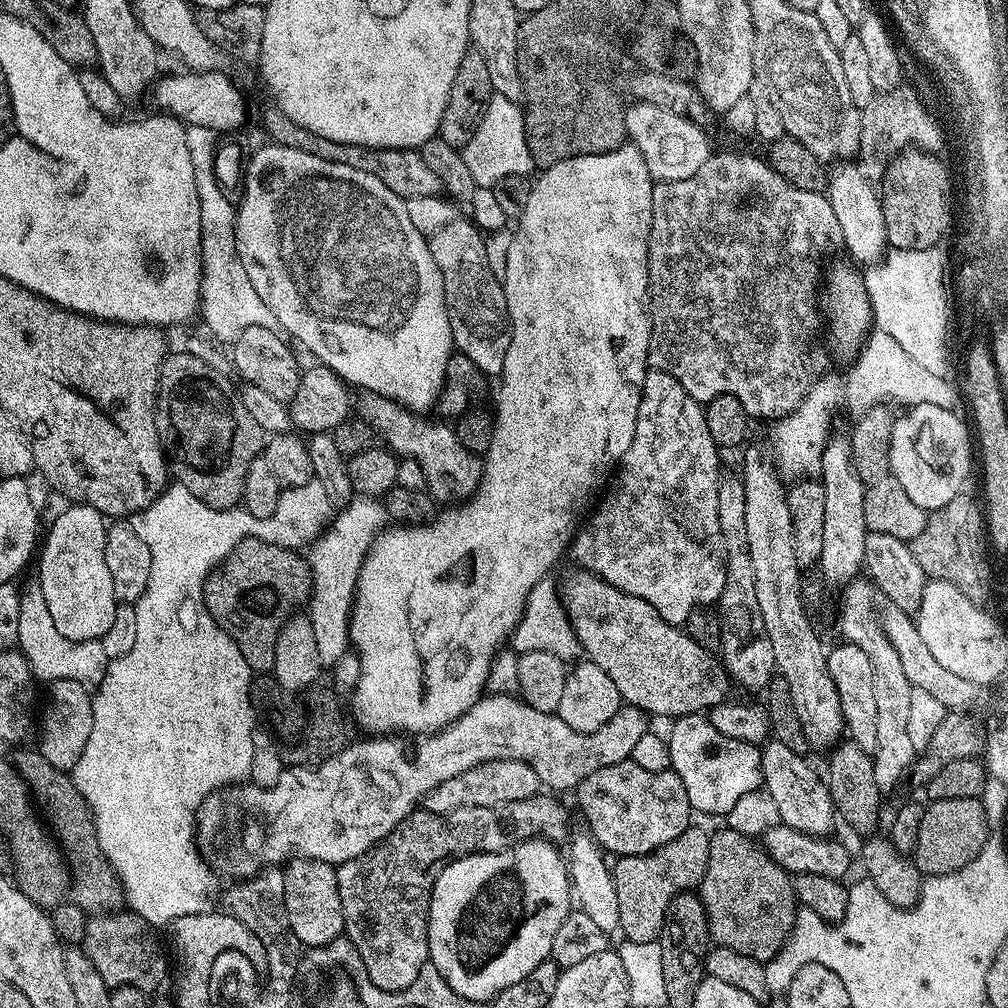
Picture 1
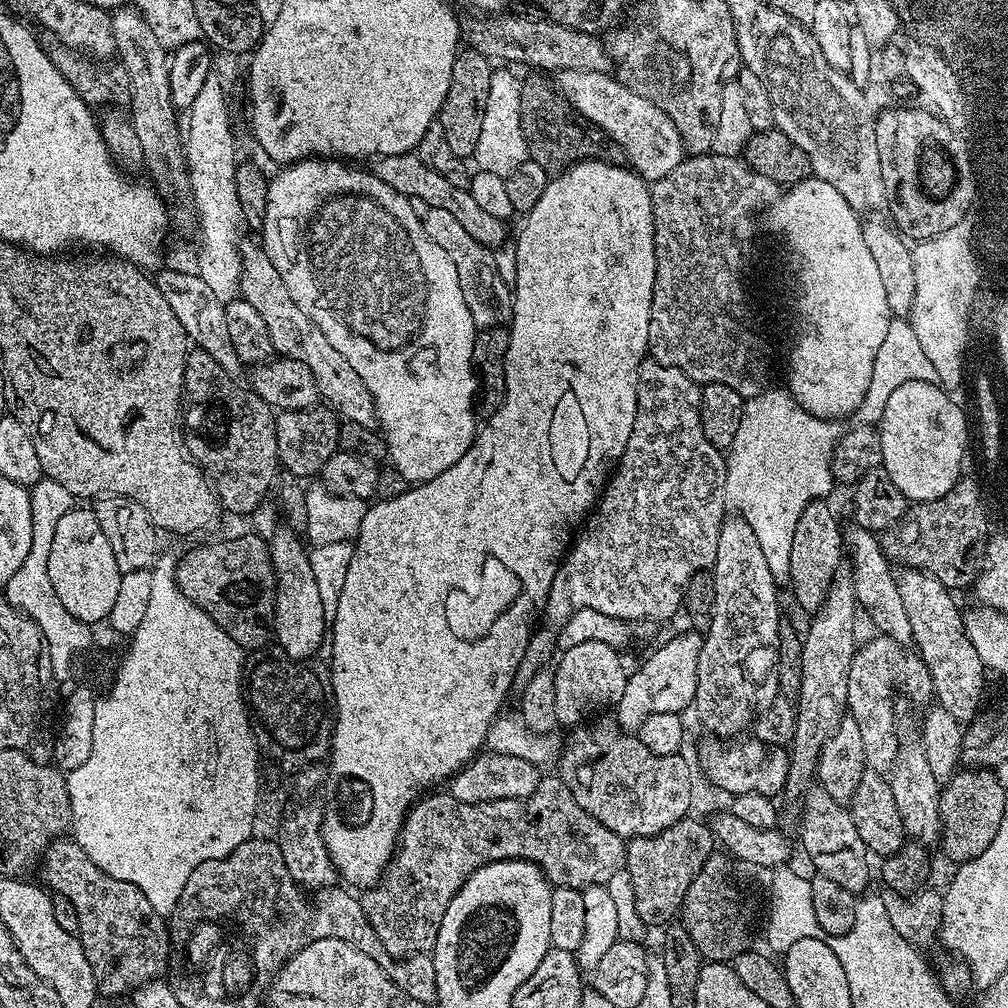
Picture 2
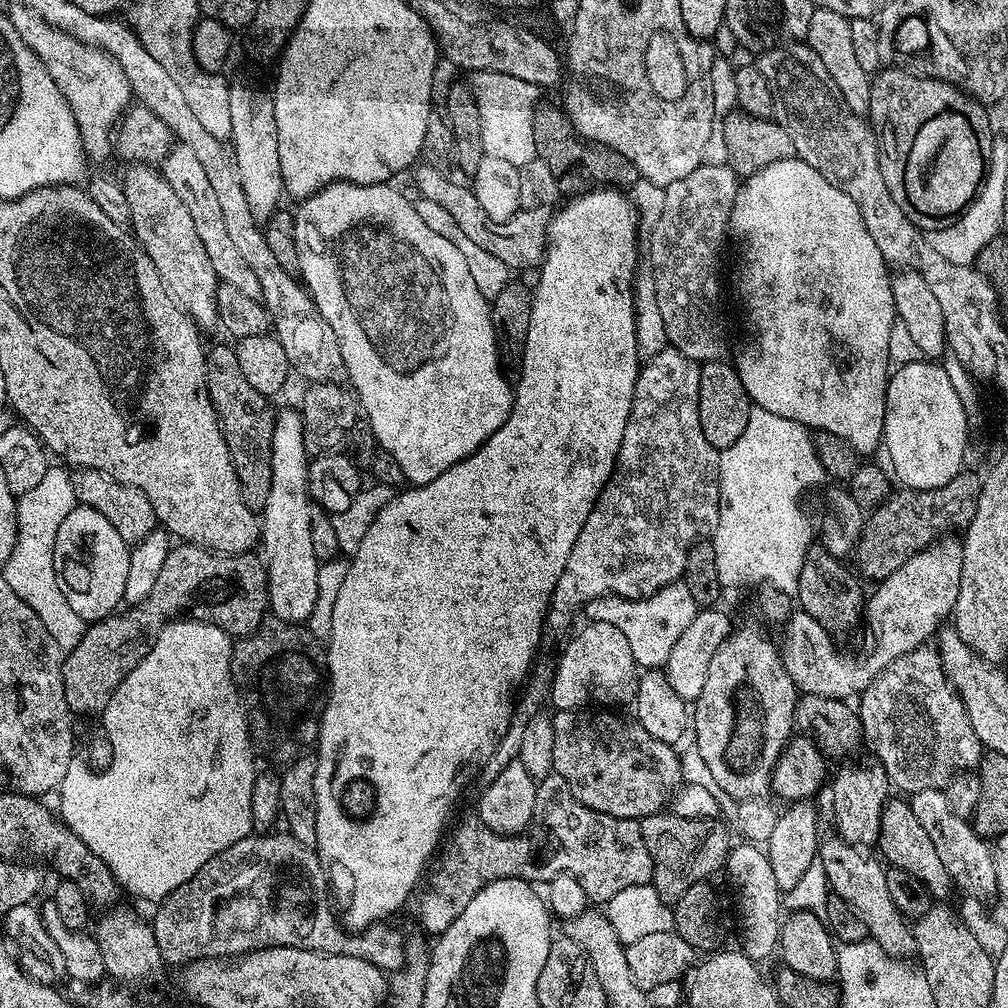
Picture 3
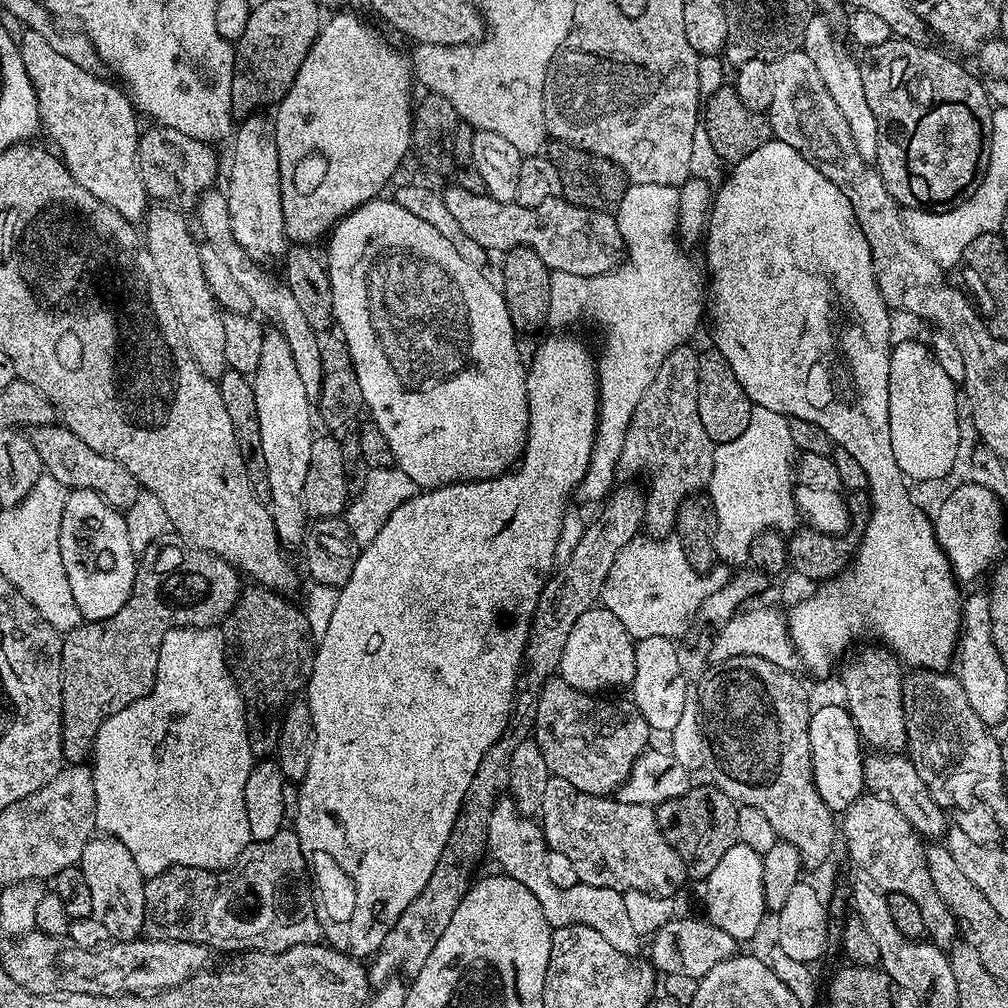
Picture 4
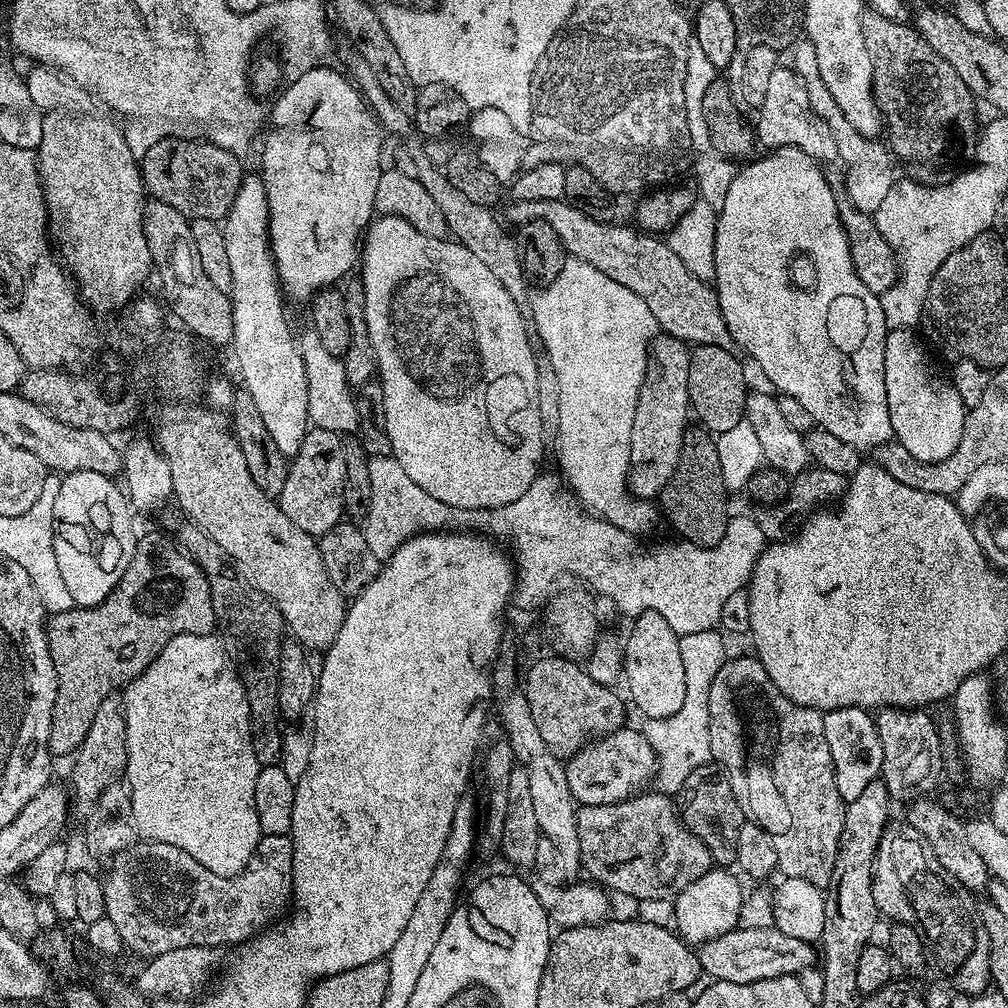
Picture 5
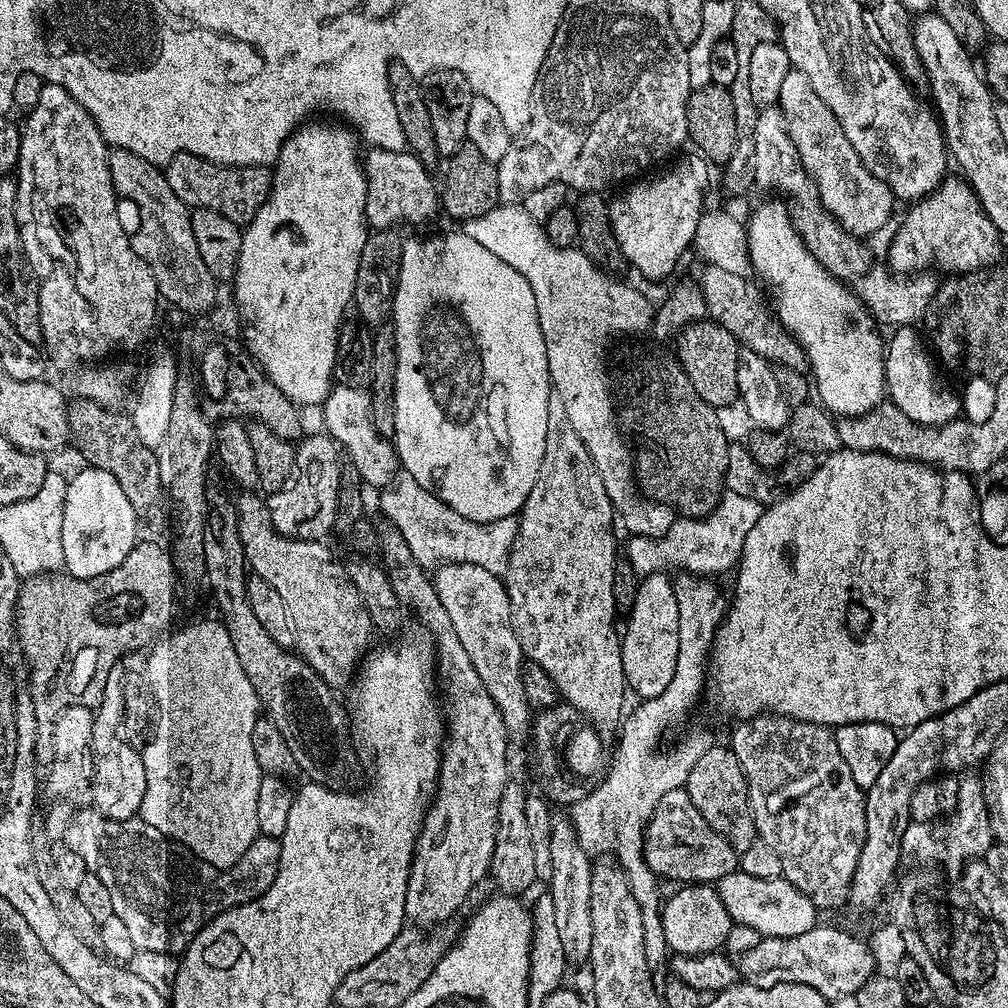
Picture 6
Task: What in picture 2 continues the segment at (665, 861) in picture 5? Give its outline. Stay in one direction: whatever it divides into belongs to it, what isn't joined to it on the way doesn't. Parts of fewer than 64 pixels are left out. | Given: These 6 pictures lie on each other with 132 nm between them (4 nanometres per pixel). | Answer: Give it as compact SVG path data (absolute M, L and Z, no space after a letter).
M541 775L534 794L530 794L521 800L462 802L458 798L451 796L447 791L440 791L444 790L433 791L431 794L428 794L433 794L433 796L425 795L423 798L415 801L415 804L411 807L411 810L404 819L404 827L400 829L400 839L398 841L394 863L391 865L390 871L381 876L375 886L369 887L367 891L365 891L368 892L365 896L361 895L359 897L360 904L364 907L364 913L370 922L370 926L374 926L374 934L378 934L378 940L382 942L382 946L386 946L386 950L393 958L417 956L420 952L431 953L432 949L436 947L438 930L440 929L442 918L446 914L446 906L450 906L454 894L458 894L458 890L462 890L462 886L470 878L470 874L474 874L482 866L486 866L487 864L493 864L499 860L525 860L531 864L537 864L537 866L544 871L544 878L549 884L578 889L583 889L587 885L606 885L608 880L614 877L615 873L625 867L626 841L624 837L614 834L614 830L606 830L606 826L602 826L602 822L590 818L590 814L586 814L586 810L582 810L582 806L578 806L578 802L574 802L574 794L570 794L570 786L566 786L566 782L561 780L559 775Z

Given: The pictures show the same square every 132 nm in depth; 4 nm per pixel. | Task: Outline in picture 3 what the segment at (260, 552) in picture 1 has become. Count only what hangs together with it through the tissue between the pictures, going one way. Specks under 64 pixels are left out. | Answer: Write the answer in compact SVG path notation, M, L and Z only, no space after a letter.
M177 543L158 573L154 590L127 610L89 623L82 642L63 657L68 708L77 717L99 717L122 678L146 658L164 625L177 618L201 620L218 626L228 636L239 638L259 630L269 612L268 569L259 555L252 552L217 554L196 544Z

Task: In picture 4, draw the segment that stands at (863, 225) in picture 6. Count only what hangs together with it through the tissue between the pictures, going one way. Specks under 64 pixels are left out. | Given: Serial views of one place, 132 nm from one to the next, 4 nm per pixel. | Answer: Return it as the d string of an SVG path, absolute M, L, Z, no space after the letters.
M813 14L806 25L806 32L802 51L814 62L818 69L818 75L830 92L830 98L834 98L838 110L842 110L842 118L846 118L846 126L850 128L852 147L862 154L862 158L872 162L876 159L876 147L878 146L878 122L874 122L874 113L870 111L870 105L866 103L866 93L862 87L862 74L857 57L851 56L842 45L836 41L832 28L820 14Z

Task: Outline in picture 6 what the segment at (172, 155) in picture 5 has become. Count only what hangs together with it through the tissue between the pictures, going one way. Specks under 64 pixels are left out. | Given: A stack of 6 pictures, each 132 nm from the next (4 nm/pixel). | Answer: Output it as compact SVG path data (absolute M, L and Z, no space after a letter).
M189 152L178 153L163 169L163 173L166 182L170 182L170 190L182 198L189 210L209 208L241 226L246 226L254 214L258 214L272 189L272 172L267 167L229 168L226 164L215 164Z

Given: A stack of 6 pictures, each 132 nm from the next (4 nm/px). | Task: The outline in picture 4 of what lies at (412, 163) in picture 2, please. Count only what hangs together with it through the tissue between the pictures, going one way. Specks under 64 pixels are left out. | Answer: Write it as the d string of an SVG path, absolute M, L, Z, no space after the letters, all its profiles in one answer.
M459 186L451 187L442 192L446 210L450 210L458 226L462 226L462 234L474 238L474 242L489 253L503 254L512 248L522 248L533 252L552 272L575 276L603 276L625 259L626 243L611 212L586 210L563 198L527 208L515 202L498 202L486 194L476 196Z

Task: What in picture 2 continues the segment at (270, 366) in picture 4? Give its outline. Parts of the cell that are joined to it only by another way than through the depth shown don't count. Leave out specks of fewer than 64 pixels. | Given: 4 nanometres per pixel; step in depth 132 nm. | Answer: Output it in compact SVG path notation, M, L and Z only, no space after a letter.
M280 528L270 536L272 565L276 575L276 605L272 634L275 643L280 643L277 644L279 651L286 653L294 662L314 655L323 644L325 647L326 633L330 628L322 610L322 597L318 595L314 570L310 567L309 549L305 541L300 536L299 538L288 528Z

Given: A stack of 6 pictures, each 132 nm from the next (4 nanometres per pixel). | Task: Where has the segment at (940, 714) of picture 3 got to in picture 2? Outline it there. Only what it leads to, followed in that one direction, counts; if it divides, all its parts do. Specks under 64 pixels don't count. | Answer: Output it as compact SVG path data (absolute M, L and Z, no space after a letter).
M877 635L868 645L857 647L849 668L849 696L847 711L858 722L862 746L866 750L867 767L881 774L896 763L898 723L892 717L892 688L901 688L918 703L927 705L933 699L932 675L923 658L911 647L898 644L886 635Z

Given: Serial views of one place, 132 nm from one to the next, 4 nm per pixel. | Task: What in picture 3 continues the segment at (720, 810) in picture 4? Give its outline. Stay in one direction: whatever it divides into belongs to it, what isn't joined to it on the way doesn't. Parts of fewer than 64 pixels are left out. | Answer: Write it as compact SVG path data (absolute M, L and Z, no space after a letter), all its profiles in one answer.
M661 810L644 816L640 820L642 830L642 842L646 842L646 850L650 850L652 859L652 883L651 886L664 898L675 898L689 890L690 886L700 881L707 881L716 871L725 867L730 851L728 844L728 828L723 824L723 819L713 818L699 820L698 818L678 818L670 810Z

